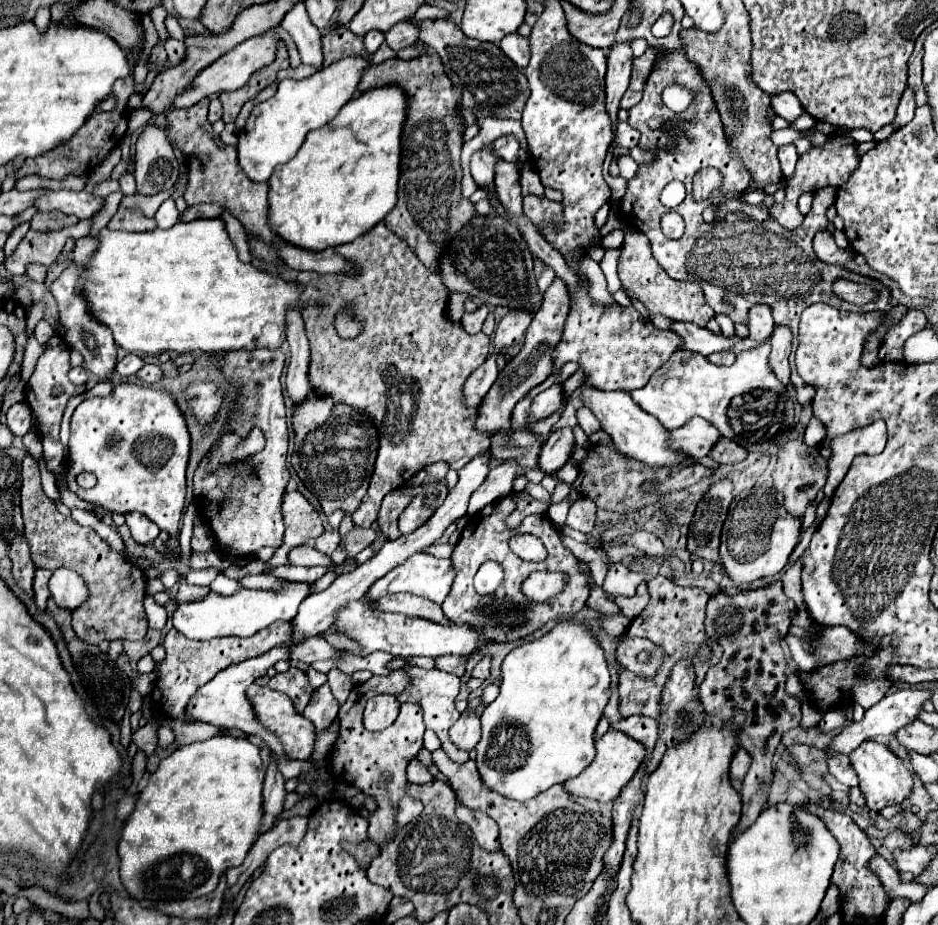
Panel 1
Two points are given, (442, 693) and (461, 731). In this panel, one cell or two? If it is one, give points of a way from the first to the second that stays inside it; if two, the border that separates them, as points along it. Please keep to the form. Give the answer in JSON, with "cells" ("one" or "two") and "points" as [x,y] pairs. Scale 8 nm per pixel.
{"cells":"two","points":[[462,714],[459,717],[459,720],[450,728],[449,735],[451,741],[459,749],[469,752]]}

